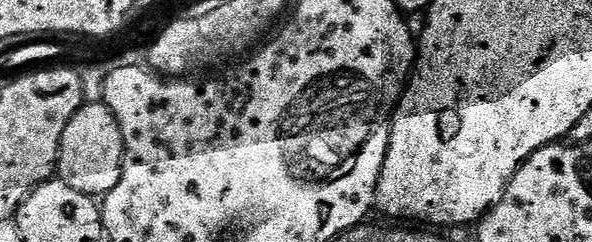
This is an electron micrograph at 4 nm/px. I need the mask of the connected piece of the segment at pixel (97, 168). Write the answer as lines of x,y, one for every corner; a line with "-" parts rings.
84,103
83,107
73,114
65,134
61,138
59,151
58,179
63,180
73,190
86,196
102,198
107,195
121,178
123,169
123,135
115,116
107,109
106,104

